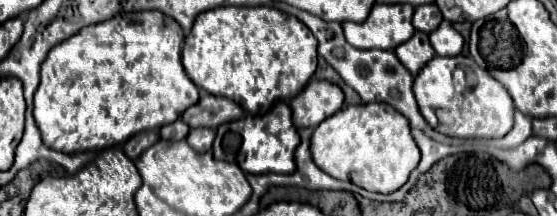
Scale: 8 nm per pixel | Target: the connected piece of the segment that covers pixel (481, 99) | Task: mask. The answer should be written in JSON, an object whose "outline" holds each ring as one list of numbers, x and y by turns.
{"outline":[[435,56,415,76,413,92,421,114,445,136,457,138,503,138,513,128,513,100,495,78,487,76,467,56]]}

